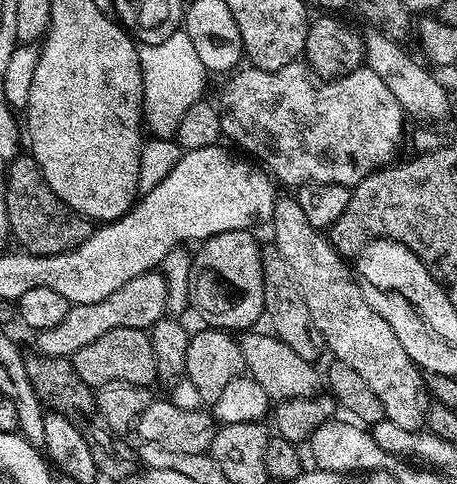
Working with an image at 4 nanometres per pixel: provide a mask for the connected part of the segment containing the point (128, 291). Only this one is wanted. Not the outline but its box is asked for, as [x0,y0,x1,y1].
[36,270,169,358]

